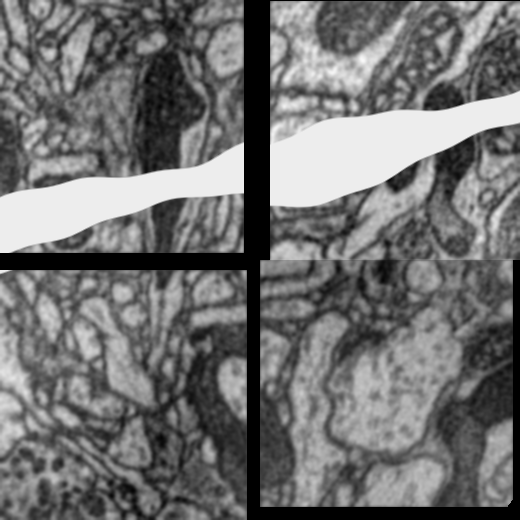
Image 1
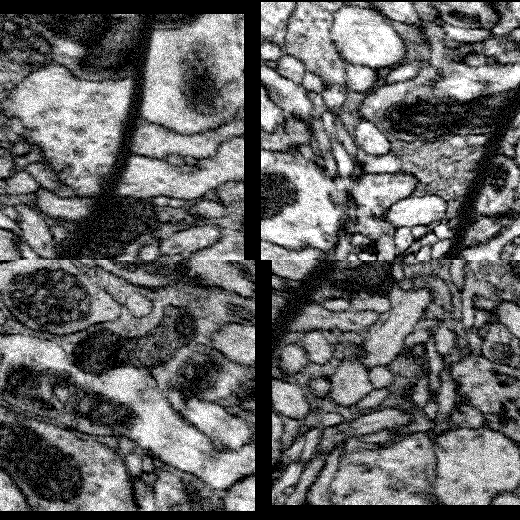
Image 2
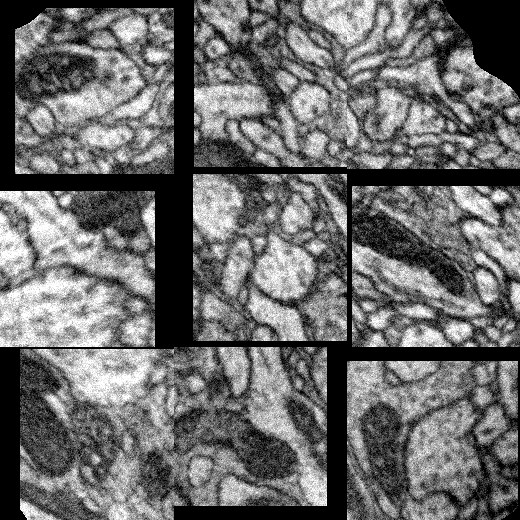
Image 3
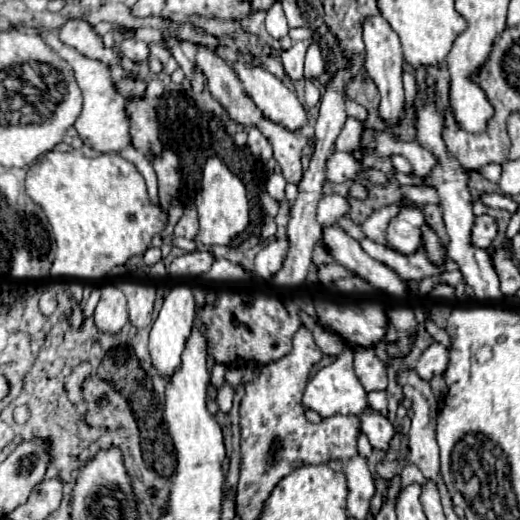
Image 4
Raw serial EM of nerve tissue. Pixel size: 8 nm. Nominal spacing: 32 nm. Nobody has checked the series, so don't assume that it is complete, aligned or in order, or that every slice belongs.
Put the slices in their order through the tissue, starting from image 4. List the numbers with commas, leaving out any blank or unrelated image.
4, 3, 2, 1

